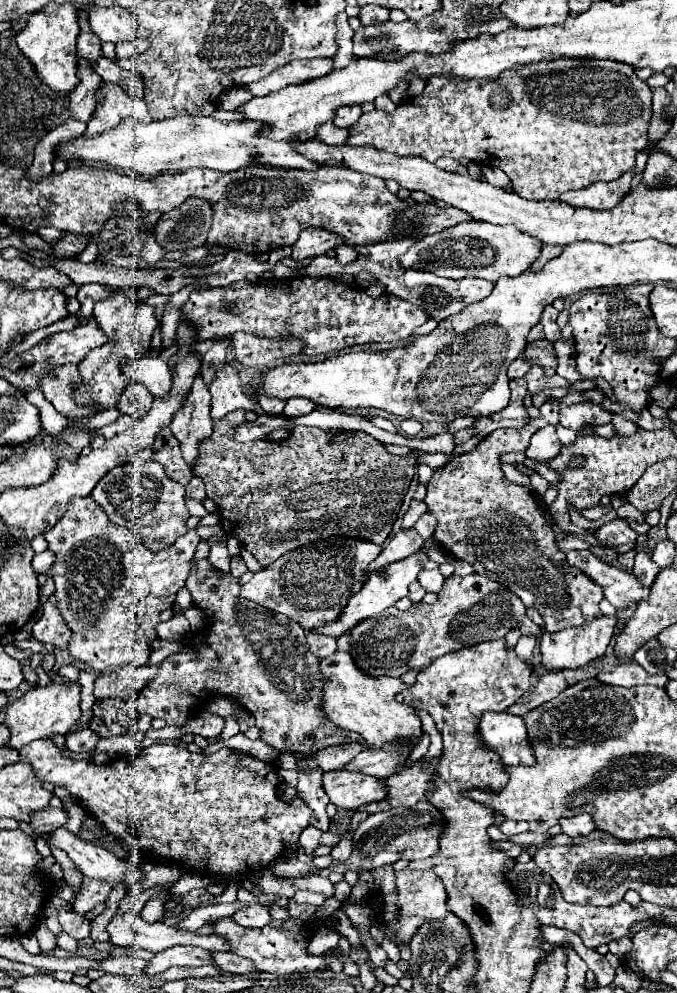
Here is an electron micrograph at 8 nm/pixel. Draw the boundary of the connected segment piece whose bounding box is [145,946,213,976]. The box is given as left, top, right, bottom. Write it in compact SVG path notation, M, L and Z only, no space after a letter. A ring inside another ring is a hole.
M173 946L167 950L157 952L145 966L147 976L161 974L173 966L203 966L203 964L213 964L211 954L203 948L193 948L193 946Z

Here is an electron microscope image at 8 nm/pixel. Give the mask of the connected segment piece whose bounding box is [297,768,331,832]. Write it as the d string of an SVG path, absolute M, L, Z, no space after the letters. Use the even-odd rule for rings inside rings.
M303 768L299 770L299 784L297 784L297 792L301 794L301 798L311 806L313 810L313 818L311 818L311 826L327 832L329 830L329 816L325 812L325 806L329 804L329 796L325 794L321 782L323 782L323 770L321 768Z

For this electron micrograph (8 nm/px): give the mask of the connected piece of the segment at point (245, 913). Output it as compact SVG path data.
M255 904L255 906L245 906L245 908L237 910L237 912L231 916L231 920L235 920L237 924L241 924L241 926L245 926L245 928L263 928L265 924L271 922L271 918L269 918L269 908L267 908L267 906L259 906L259 904Z

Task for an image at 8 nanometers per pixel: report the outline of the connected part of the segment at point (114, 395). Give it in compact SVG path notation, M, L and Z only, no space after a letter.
M135 288L127 292L119 292L117 296L105 300L105 302L97 302L95 310L93 310L93 318L99 322L101 330L109 336L109 342L103 344L101 348L93 348L85 360L81 360L79 364L79 372L83 378L83 386L81 390L75 394L79 404L97 404L103 410L111 408L117 404L125 384L129 384L129 378L121 372L119 362L125 358L137 358L137 354L145 354L147 346L151 342L151 334L157 328L157 318L155 318L155 308L145 306L143 302L131 302L131 298L135 296Z

